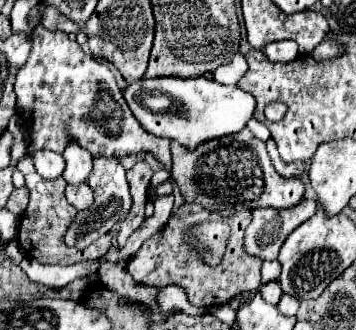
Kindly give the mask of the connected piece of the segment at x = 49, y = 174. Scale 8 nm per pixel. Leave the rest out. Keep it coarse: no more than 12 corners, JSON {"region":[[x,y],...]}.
{"region":[[51,151],[31,155],[41,177],[55,179],[63,173],[63,157]]}

